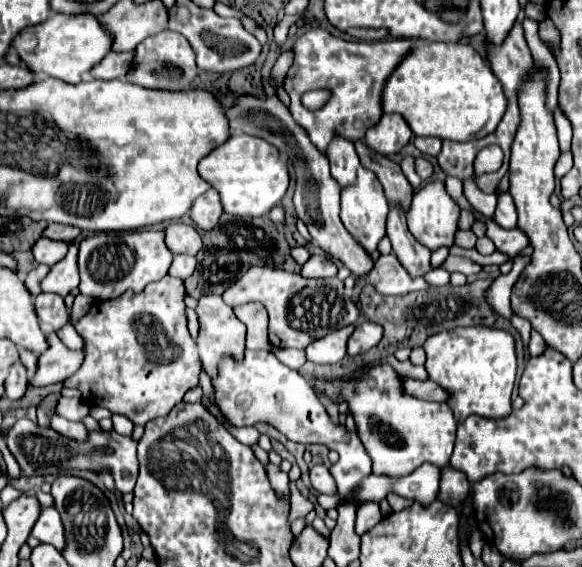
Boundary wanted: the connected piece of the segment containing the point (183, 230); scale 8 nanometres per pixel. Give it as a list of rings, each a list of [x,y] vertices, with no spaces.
[[[172,223],[166,229],[166,245],[174,255],[178,255],[178,253],[196,255],[202,249],[202,239],[194,227],[182,225],[182,223]]]

